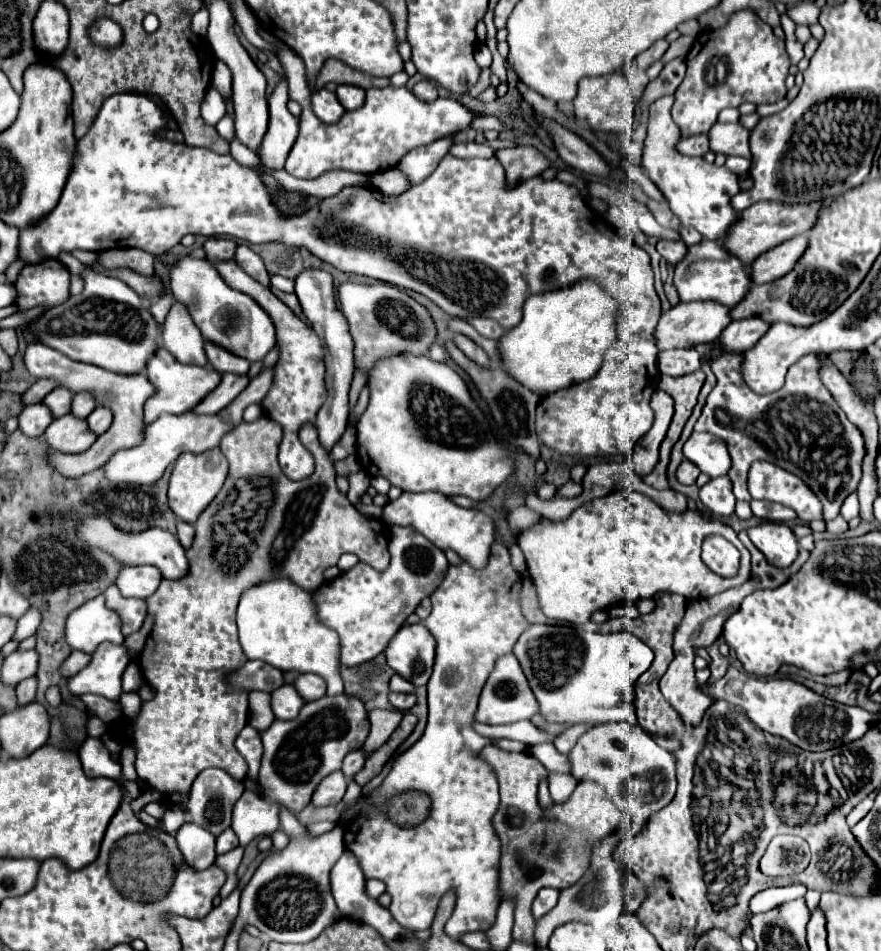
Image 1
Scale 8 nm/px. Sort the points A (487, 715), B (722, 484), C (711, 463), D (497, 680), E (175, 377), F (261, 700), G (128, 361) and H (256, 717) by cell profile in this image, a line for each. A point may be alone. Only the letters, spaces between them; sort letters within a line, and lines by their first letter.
A D
B
C
E
F H
G

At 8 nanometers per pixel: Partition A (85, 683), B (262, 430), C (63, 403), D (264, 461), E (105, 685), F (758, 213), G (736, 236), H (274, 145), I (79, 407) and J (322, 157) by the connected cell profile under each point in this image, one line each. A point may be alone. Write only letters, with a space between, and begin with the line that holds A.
A E
B D
C
F G
H
I
J

